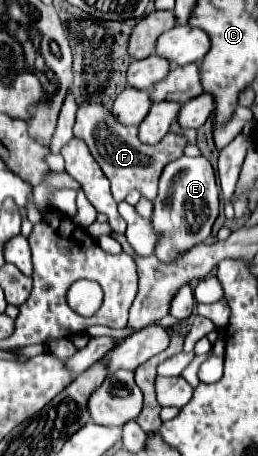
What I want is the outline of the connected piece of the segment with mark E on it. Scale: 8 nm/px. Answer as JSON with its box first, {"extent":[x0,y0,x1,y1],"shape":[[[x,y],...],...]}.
{"extent":[152,156,218,262],"shape":[[[180,156],[178,160],[170,162],[160,176],[158,196],[154,200],[152,230],[158,236],[154,256],[160,262],[174,262],[184,252],[188,252],[190,248],[194,248],[196,244],[204,242],[210,236],[216,216],[218,216],[218,186],[212,164],[204,156],[198,158]]]}

